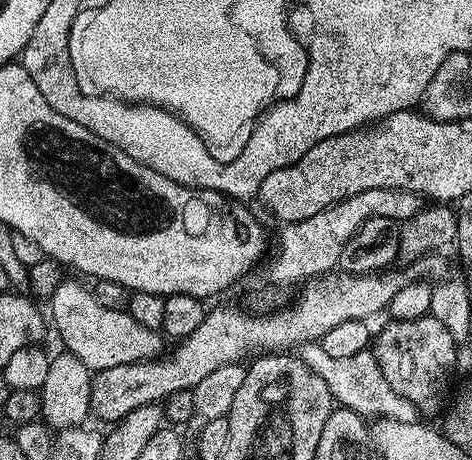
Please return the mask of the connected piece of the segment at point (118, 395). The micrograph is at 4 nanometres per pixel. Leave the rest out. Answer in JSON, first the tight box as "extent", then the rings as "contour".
{"extent":[90,255,446,423],"contour":[[[441,255],[421,257],[418,261],[412,262],[406,273],[393,272],[389,271],[384,275],[354,275],[340,271],[327,273],[323,277],[315,277],[313,280],[306,282],[306,285],[302,288],[305,290],[289,306],[286,304],[284,307],[278,307],[267,313],[253,311],[244,313],[241,309],[224,309],[221,305],[217,305],[213,309],[212,306],[206,312],[203,323],[199,323],[199,327],[195,327],[192,335],[178,340],[174,344],[177,346],[170,353],[168,350],[164,355],[151,361],[140,361],[137,364],[117,364],[113,368],[98,370],[94,374],[91,384],[90,410],[92,416],[94,418],[97,416],[103,421],[109,421],[108,423],[116,423],[137,407],[156,405],[164,402],[172,393],[178,393],[184,389],[193,390],[206,375],[211,375],[211,371],[215,371],[218,367],[245,363],[258,355],[293,351],[312,341],[320,342],[321,337],[327,335],[327,331],[331,331],[331,327],[339,327],[339,323],[369,321],[373,319],[376,313],[382,312],[384,314],[389,308],[392,297],[410,282],[437,283],[446,276],[444,275],[445,261],[441,258]]]}

